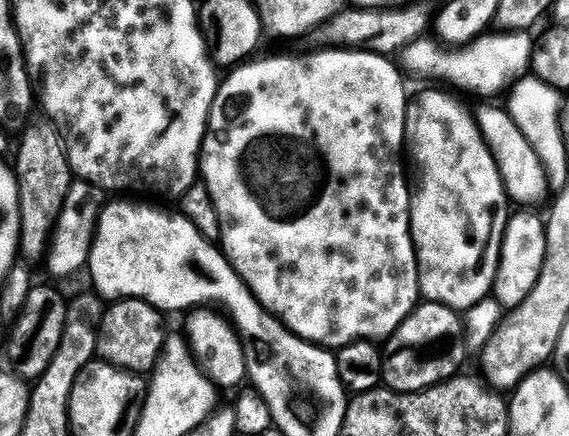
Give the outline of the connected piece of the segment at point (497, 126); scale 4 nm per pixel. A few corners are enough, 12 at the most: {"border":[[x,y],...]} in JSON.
{"border":[[506,110],[476,119],[513,203],[545,200],[550,175],[539,149]]}

